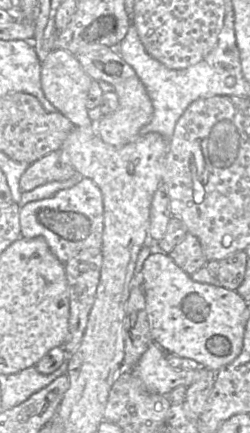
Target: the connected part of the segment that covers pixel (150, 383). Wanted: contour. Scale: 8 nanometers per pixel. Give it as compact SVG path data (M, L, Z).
M151 343L141 356L133 373L153 393L167 395L177 386L188 387L205 376L206 368L174 369L166 359L167 352L157 343Z

